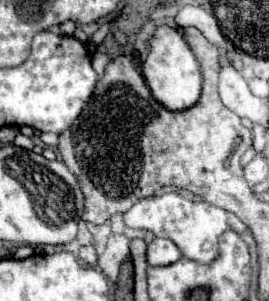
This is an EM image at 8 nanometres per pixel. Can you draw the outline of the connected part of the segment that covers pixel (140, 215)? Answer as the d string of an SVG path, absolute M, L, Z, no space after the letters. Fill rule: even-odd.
M162 193L140 199L122 215L122 219L128 227L146 229L152 231L156 237L166 237L174 241L184 257L198 263L210 263L218 255L218 237L228 229L224 209L206 201L186 199L180 193Z

